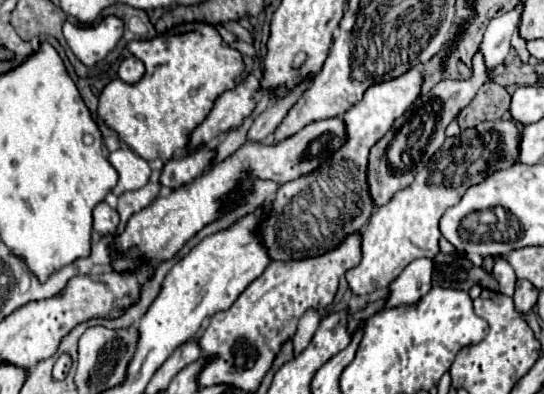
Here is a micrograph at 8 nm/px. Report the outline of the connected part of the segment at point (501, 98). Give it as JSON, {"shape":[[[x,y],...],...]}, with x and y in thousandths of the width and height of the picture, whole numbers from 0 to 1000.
{"shape":[[[893,206],[871,256],[864,256],[864,266],[857,277],[846,282],[842,292],[842,312],[846,327],[860,327],[879,317],[882,307],[908,307],[908,302],[923,302],[923,292],[938,277],[938,241],[926,221],[919,221],[908,206]]]}

